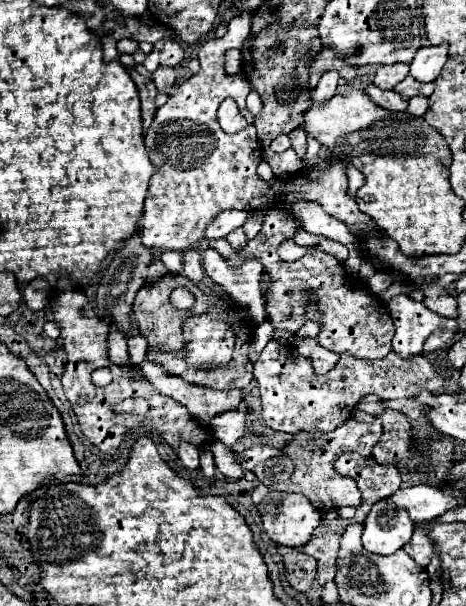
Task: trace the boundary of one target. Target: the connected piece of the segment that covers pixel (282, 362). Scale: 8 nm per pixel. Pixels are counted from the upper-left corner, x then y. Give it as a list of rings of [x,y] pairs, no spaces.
[[[274,339],[264,347],[262,355],[254,363],[254,379],[260,387],[264,421],[274,431],[284,431],[292,435],[298,431],[334,431],[350,417],[356,403],[368,393],[380,395],[385,407],[403,412],[410,419],[416,419],[424,415],[424,411],[413,400],[414,395],[424,389],[440,391],[444,385],[442,373],[438,373],[424,355],[400,359],[394,351],[378,361],[356,359],[348,353],[342,353],[340,361],[332,371],[328,371],[326,375],[316,375],[308,359],[304,359],[294,347],[280,345]]]

